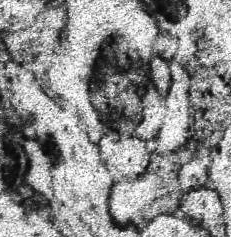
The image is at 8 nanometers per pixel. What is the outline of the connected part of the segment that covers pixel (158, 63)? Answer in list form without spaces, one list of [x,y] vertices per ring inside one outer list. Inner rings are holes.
[[[154,55],[152,59],[152,81],[160,93],[172,85],[172,63],[164,61],[160,55]]]

